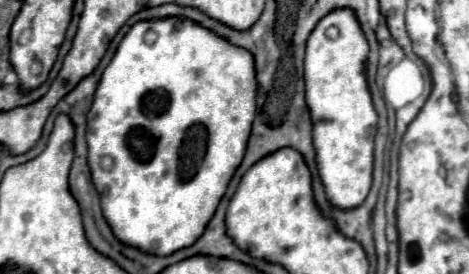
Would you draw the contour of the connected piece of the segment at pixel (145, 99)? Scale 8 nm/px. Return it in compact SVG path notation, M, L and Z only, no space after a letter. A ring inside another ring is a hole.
M170 17L166 21L138 21L132 25L132 29L124 35L124 39L118 45L116 55L112 57L110 65L104 69L102 79L98 83L92 107L88 111L88 125L86 125L86 141L88 141L88 167L92 173L92 183L100 195L100 205L104 219L108 221L112 233L116 239L128 247L134 247L148 255L166 257L172 255L178 249L190 247L198 241L198 237L204 233L206 223L212 219L222 195L226 193L228 181L232 179L234 171L238 169L244 151L246 141L250 137L250 125L254 121L254 61L250 61L250 53L242 53L242 49L234 49L234 45L226 45L226 39L216 37L214 33L206 33L200 25L192 21L182 21L180 17ZM104 157L112 159L112 167L104 167Z

